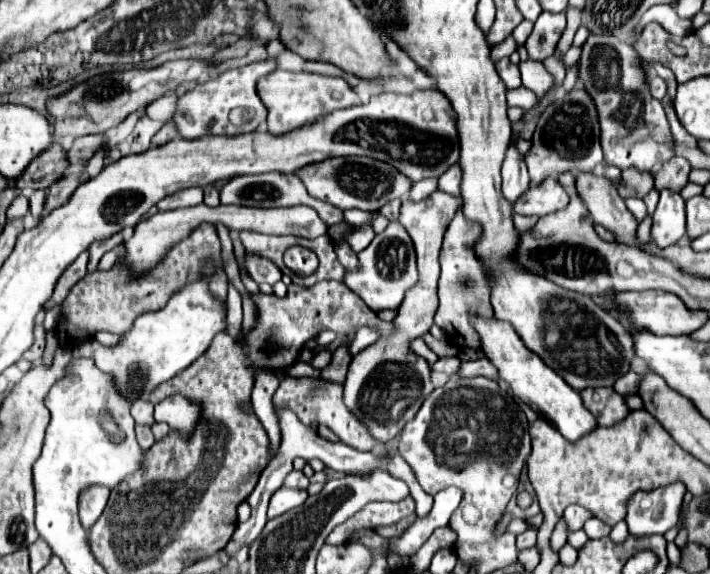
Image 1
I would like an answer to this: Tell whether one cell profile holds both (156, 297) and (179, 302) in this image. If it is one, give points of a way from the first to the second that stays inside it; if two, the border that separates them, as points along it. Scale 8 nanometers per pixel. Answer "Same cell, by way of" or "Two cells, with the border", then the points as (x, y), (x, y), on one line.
Two cells, with the border (131, 328), (139, 316), (164, 308), (169, 298), (175, 292), (179, 292), (181, 288), (198, 279), (201, 269)

